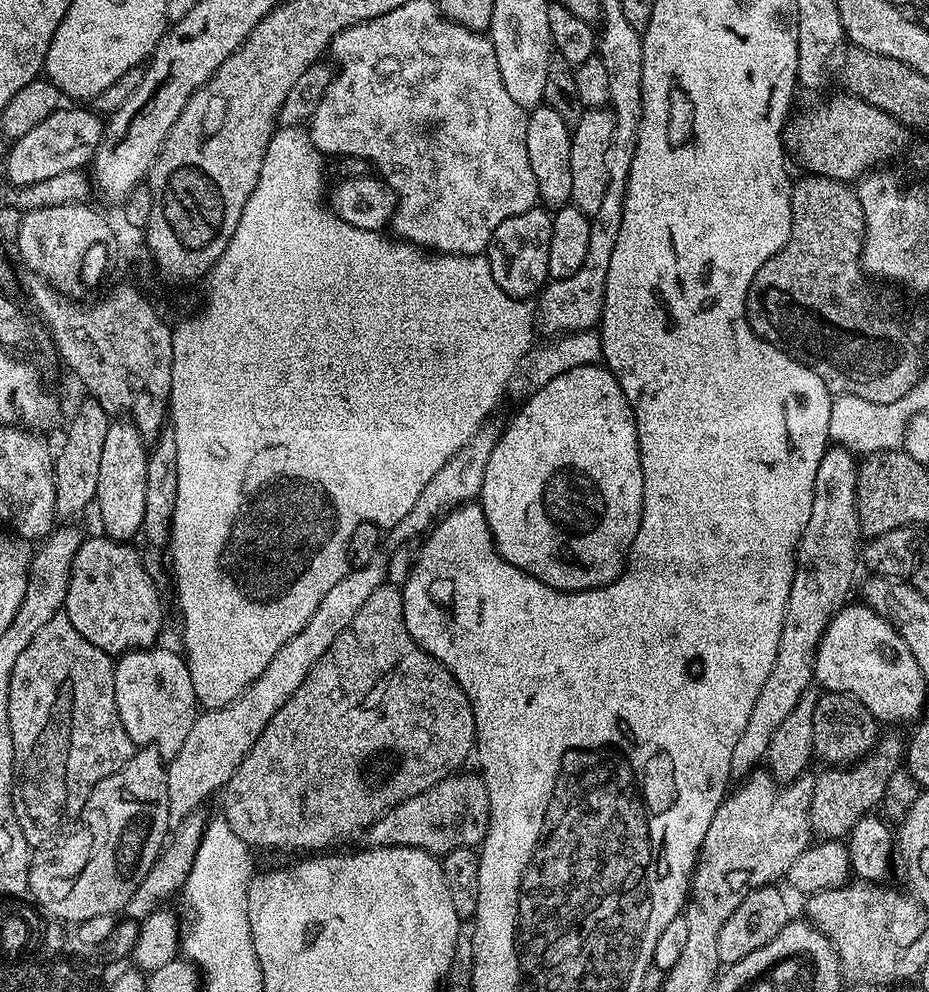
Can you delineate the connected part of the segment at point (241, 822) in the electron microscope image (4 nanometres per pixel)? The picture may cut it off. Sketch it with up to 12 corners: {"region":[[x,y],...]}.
{"region":[[384,583],[222,789],[253,850],[324,850],[473,755]]}

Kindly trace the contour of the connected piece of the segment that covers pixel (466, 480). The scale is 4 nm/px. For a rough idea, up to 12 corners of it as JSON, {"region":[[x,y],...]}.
{"region":[[485,426],[426,482],[387,543],[427,533],[475,501],[497,429]]}

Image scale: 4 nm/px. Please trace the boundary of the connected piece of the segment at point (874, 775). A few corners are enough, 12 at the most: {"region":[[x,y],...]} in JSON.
{"region":[[906,744],[875,749],[815,777],[812,831],[844,838],[886,794]]}

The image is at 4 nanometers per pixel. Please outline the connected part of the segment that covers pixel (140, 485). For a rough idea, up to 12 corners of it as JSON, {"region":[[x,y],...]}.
{"region":[[136,425],[106,430],[94,508],[131,541],[145,513],[149,449]]}

